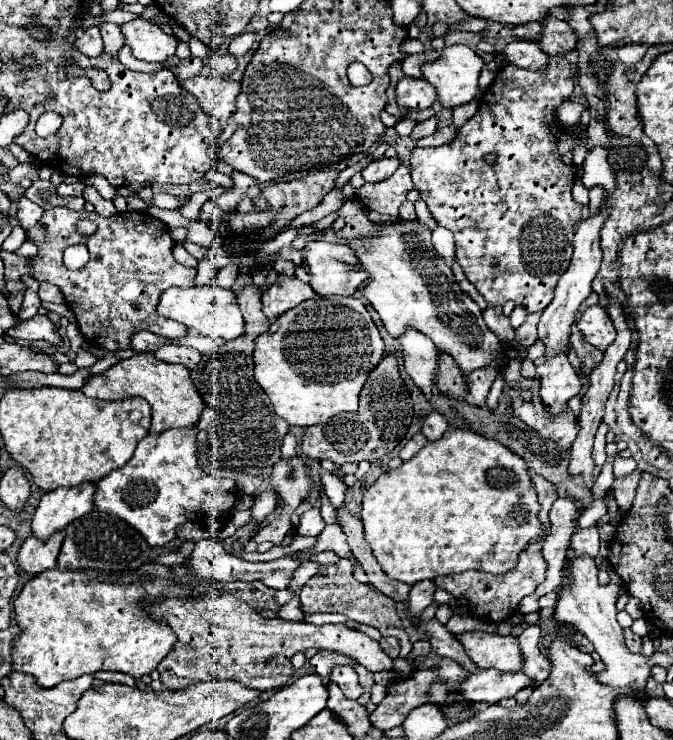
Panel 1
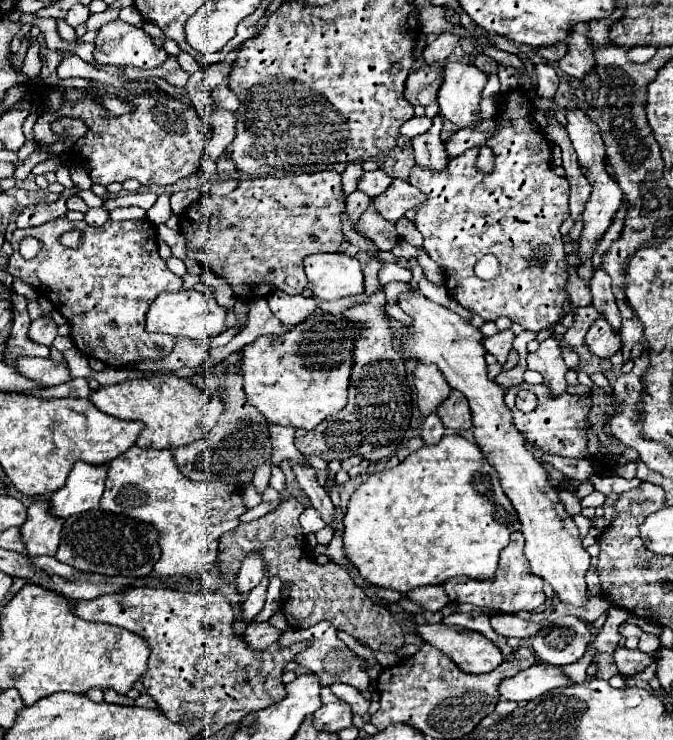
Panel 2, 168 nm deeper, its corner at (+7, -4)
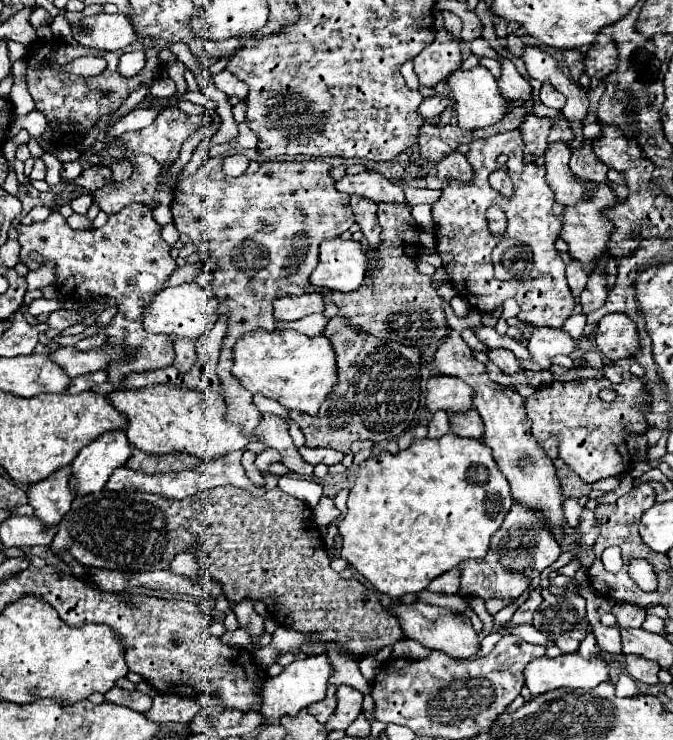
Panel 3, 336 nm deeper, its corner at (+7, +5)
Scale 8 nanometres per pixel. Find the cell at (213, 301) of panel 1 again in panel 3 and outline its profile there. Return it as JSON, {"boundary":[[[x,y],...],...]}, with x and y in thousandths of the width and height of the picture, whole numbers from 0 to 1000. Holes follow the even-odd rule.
{"boundary":[[[293,381],[266,384],[233,395],[233,400],[212,422],[212,443],[215,449],[224,449],[224,451],[278,454],[290,459],[319,438],[319,419],[322,419],[322,405],[311,389],[299,389]]]}

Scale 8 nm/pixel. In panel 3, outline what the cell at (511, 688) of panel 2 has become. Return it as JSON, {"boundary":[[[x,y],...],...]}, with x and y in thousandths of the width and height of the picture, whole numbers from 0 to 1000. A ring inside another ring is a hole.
{"boundary":[[[842,884],[834,889],[798,889],[780,903],[780,927],[789,941],[825,930],[866,930],[878,932],[905,919],[905,900],[893,889],[869,892],[860,884]]]}

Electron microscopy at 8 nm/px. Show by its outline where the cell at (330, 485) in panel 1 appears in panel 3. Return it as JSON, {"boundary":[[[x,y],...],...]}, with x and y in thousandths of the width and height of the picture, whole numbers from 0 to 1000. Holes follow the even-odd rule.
{"boundary":[[[382,532],[376,541],[379,541],[379,549],[382,549],[388,557],[406,557],[406,559],[418,562],[423,570],[429,570],[429,559],[426,559],[426,554],[423,554],[421,549],[415,549],[409,541],[394,538],[394,535],[385,535],[385,532]]]}

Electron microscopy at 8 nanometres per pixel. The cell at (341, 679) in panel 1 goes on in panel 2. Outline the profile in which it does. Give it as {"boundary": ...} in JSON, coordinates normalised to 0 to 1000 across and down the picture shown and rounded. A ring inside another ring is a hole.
{"boundary":[[[495,923],[495,926],[489,926],[489,931],[492,931],[492,934],[495,934],[507,947],[516,947],[516,950],[525,955],[527,964],[542,966],[542,964],[548,961],[551,947],[542,945],[542,942],[539,942],[527,928],[513,926],[513,923]]]}

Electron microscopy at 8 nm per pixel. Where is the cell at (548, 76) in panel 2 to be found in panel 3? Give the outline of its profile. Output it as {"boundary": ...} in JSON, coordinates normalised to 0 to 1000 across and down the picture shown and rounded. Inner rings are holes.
{"boundary":[[[807,114],[804,127],[801,127],[801,135],[804,135],[813,146],[825,146],[825,149],[834,149],[834,146],[840,143],[840,130],[831,127],[825,119],[819,119],[819,114]]]}

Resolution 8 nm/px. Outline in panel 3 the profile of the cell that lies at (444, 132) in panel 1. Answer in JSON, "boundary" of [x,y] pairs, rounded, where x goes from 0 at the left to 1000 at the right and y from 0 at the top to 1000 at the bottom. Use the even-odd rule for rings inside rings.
{"boundary":[[[762,146],[759,154],[753,154],[744,165],[738,165],[736,170],[727,170],[727,173],[718,173],[718,176],[706,176],[703,184],[706,186],[727,186],[733,181],[741,181],[741,178],[750,178],[750,176],[765,176],[774,170],[774,165],[780,162],[783,151],[780,146]]]}

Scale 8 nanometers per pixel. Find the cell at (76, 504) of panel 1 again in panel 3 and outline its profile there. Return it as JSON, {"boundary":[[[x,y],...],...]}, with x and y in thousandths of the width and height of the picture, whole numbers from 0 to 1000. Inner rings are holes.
{"boundary":[[[183,581],[156,584],[135,600],[129,600],[108,622],[105,659],[114,670],[150,665],[171,632],[180,632],[195,616],[195,600]]]}

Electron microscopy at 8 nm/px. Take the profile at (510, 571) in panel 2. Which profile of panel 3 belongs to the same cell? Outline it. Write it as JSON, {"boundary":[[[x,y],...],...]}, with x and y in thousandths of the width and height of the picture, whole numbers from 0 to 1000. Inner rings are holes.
{"boundary":[[[762,681],[759,692],[741,711],[741,719],[730,727],[730,741],[724,746],[724,757],[694,757],[682,762],[685,768],[685,803],[688,805],[715,805],[727,808],[771,808],[783,800],[792,781],[801,778],[810,768],[816,768],[834,751],[834,741],[813,719],[813,708],[807,708],[807,697],[801,692],[789,692],[789,686],[777,686],[777,681]]]}

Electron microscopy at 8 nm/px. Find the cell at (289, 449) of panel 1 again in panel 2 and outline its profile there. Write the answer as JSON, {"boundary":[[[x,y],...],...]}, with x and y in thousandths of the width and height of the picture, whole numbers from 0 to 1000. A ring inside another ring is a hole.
{"boundary":[[[415,628],[403,631],[403,658],[412,661],[415,666],[423,661],[423,642],[421,642],[421,634]]]}

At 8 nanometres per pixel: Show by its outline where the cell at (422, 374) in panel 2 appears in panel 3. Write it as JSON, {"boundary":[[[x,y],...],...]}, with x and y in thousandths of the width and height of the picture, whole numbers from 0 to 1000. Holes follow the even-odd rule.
{"boundary":[[[643,508],[634,516],[634,551],[640,557],[694,557],[703,551],[700,522],[688,519],[682,511]]]}

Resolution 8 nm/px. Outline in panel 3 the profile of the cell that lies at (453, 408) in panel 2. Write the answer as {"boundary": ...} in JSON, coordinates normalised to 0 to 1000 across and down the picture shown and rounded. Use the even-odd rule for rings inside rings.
{"boundary":[[[697,554],[691,559],[667,559],[670,562],[670,584],[694,592],[718,592],[718,570],[715,562],[706,554]]]}

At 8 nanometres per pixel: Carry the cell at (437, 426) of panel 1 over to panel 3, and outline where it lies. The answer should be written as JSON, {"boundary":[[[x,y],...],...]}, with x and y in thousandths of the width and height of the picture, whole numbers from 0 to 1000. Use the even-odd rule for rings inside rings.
{"boundary":[[[649,557],[637,573],[637,592],[655,592],[667,584],[667,559]]]}

